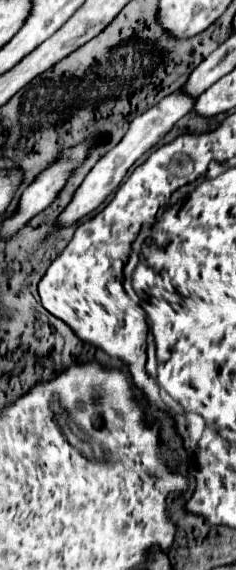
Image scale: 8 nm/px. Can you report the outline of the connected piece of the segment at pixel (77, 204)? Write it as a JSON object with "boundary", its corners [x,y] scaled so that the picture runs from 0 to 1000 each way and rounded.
{"boundary":[[[742,161],[742,165],[708,168],[708,172],[691,172],[691,175],[682,175],[674,182],[657,182],[648,189],[631,189],[614,200],[581,204],[581,207],[555,214],[547,232],[521,239],[521,246],[513,246],[470,267],[453,267],[453,270],[394,291],[394,298],[360,309],[352,323],[318,333],[309,351],[292,354],[292,361],[275,365],[275,372],[250,375],[250,382],[233,386],[242,400],[318,396],[343,382],[360,382],[360,379],[377,379],[394,368],[411,368],[411,365],[445,354],[445,347],[513,323],[513,316],[530,312],[538,298],[547,298],[631,260],[648,260],[648,256],[733,225],[733,218],[742,218],[758,207],[775,207],[792,196],[809,196],[809,193],[818,193],[818,182],[826,182],[826,175],[818,175],[809,168],[792,168],[792,165],[775,165],[775,161]]]}

